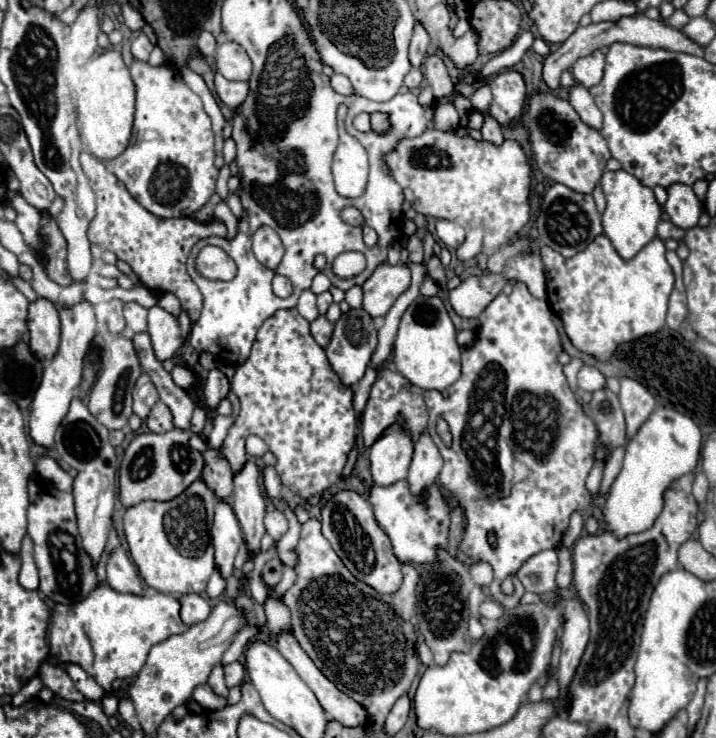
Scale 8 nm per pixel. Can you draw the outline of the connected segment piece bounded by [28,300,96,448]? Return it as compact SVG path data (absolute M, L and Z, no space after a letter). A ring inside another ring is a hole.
M82 300L74 306L60 306L60 320L62 320L62 340L60 340L60 348L56 352L56 356L52 360L46 362L44 366L44 374L42 374L42 382L34 394L34 402L32 402L32 412L30 412L30 438L46 448L54 446L54 432L58 428L58 424L62 422L62 418L68 412L70 400L74 396L74 390L80 384L82 378L82 362L84 362L84 354L94 338L94 330L96 330L96 316L94 316L94 308L90 302Z

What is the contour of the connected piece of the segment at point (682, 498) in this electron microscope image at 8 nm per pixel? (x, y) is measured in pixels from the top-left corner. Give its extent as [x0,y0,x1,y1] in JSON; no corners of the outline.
[568,474,698,722]

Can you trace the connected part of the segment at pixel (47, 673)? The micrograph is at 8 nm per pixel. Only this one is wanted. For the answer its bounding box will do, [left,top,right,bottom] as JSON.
[40,662,84,700]

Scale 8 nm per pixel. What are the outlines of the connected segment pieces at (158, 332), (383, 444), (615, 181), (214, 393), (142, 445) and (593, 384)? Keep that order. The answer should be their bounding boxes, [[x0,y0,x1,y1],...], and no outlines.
[[148,306,182,362],[370,426,414,486],[600,170,660,258],[202,368,230,412],[120,428,204,506],[578,366,604,392]]

